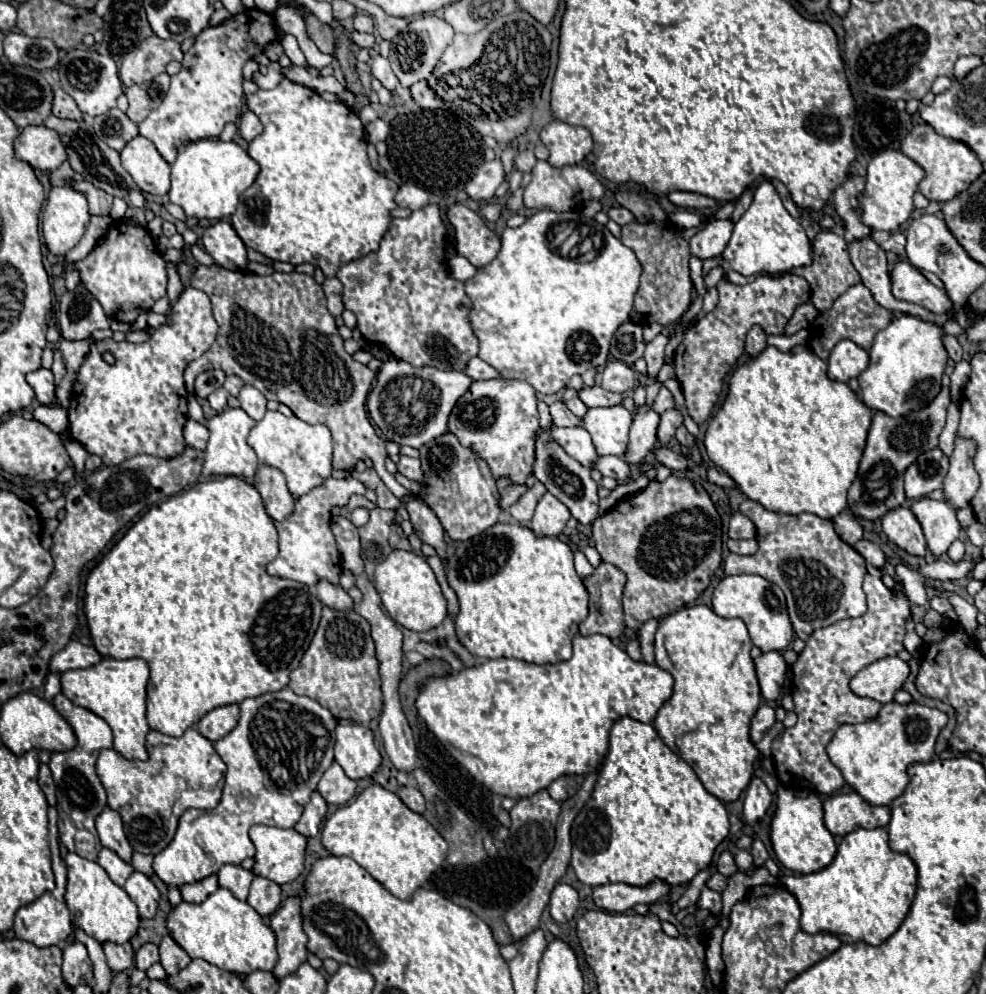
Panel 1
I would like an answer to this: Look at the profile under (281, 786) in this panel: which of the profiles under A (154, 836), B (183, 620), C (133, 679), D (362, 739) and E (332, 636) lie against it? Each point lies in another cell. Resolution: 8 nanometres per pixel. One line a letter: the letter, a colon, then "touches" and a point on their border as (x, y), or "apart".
A: touches (200, 808)
B: touches (262, 693)
C: apart
D: touches (333, 741)
E: touches (315, 700)

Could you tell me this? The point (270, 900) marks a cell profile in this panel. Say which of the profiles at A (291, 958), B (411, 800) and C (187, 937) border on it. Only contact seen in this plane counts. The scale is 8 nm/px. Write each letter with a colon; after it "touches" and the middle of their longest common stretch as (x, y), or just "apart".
A: touches (274, 912)
B: apart
C: touches (255, 911)

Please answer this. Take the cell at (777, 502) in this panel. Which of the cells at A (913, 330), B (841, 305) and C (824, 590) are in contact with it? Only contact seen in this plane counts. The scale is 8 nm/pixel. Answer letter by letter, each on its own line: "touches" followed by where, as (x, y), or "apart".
A: touches (865, 405)
B: touches (815, 353)
C: touches (787, 513)

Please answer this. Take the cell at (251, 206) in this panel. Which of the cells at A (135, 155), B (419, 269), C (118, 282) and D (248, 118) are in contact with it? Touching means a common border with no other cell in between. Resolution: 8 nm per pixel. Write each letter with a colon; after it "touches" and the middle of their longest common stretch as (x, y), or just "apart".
A: apart
B: touches (367, 253)
C: apart
D: touches (260, 123)

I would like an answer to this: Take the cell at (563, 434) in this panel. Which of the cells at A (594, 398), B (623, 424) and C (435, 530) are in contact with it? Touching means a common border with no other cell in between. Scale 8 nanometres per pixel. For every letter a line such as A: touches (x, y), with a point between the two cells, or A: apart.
A: apart
B: touches (591, 439)
C: apart

